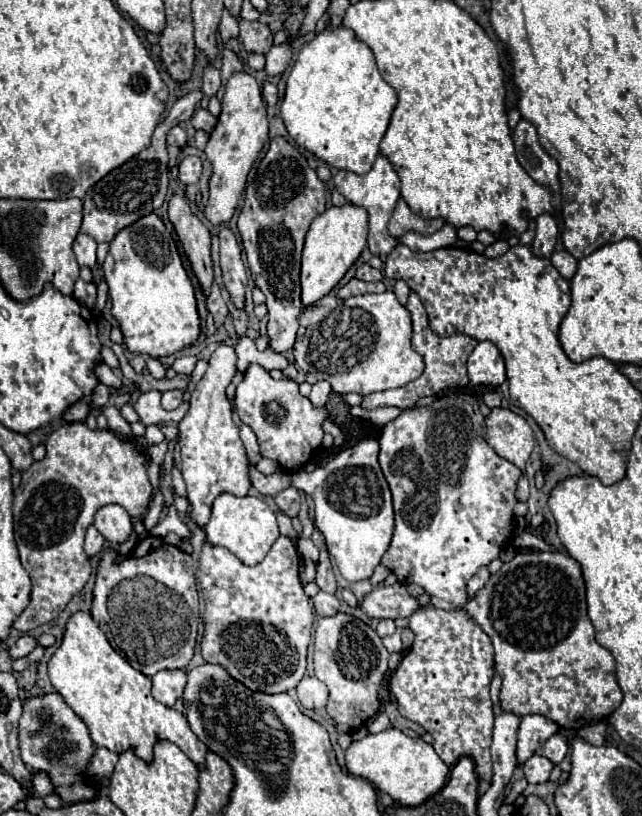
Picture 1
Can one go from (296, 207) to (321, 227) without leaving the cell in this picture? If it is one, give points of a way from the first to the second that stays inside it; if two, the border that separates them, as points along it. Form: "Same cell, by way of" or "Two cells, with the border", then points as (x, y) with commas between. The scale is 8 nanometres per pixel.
Two cells, with the border (304, 305), (301, 301), (300, 274), (305, 237), (313, 219), (323, 213), (326, 208)

